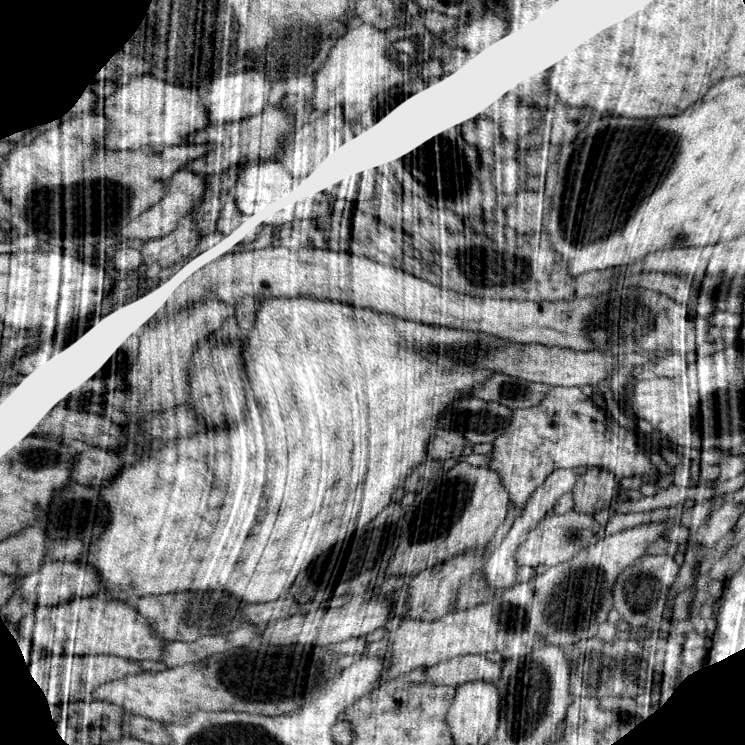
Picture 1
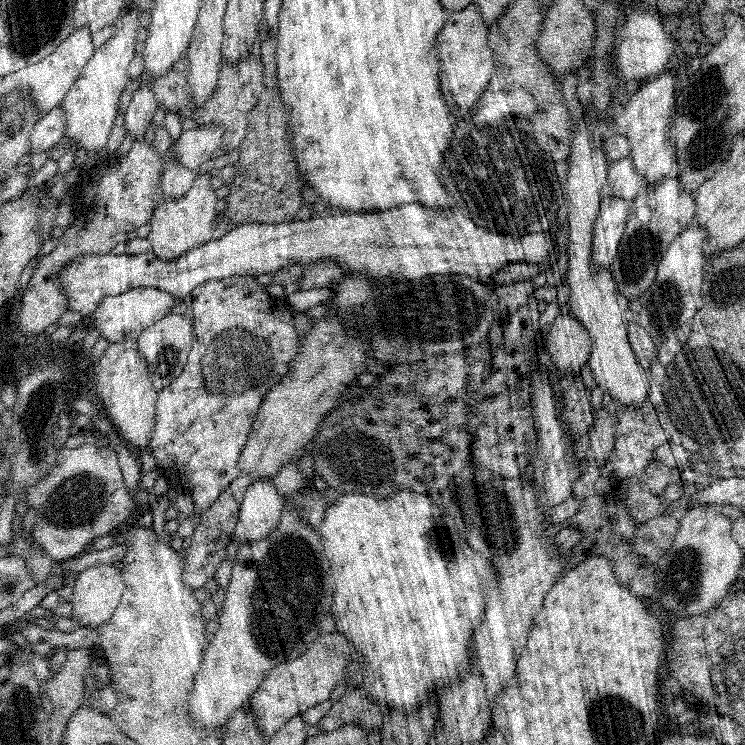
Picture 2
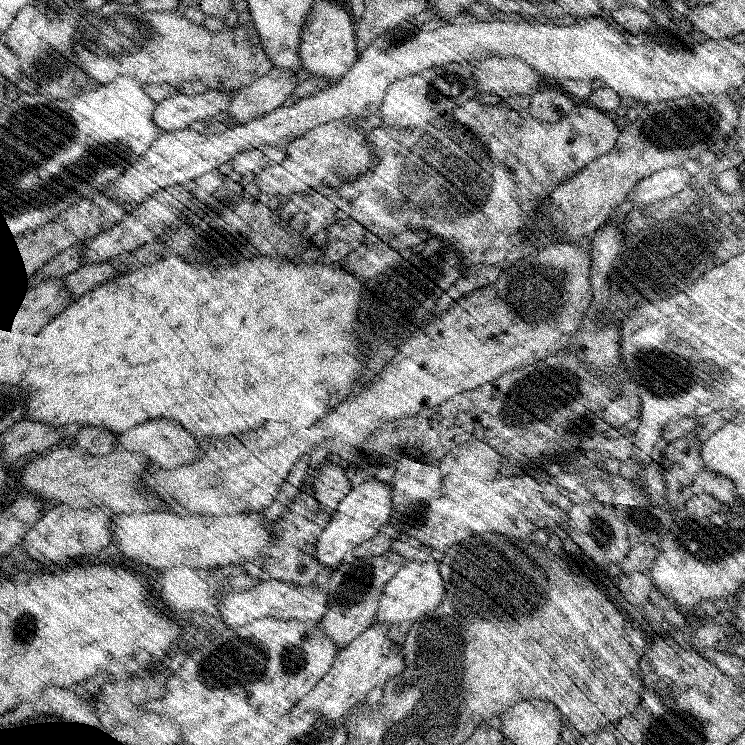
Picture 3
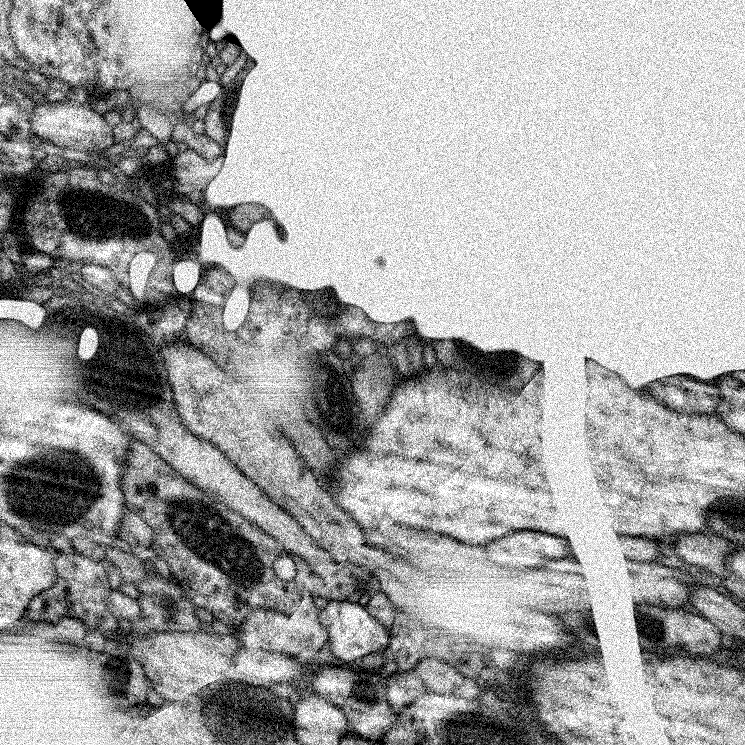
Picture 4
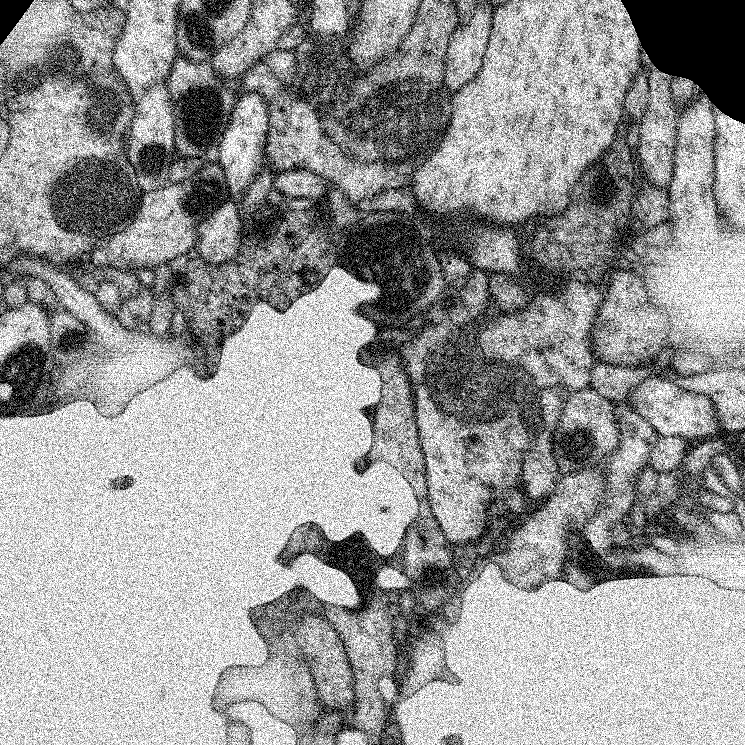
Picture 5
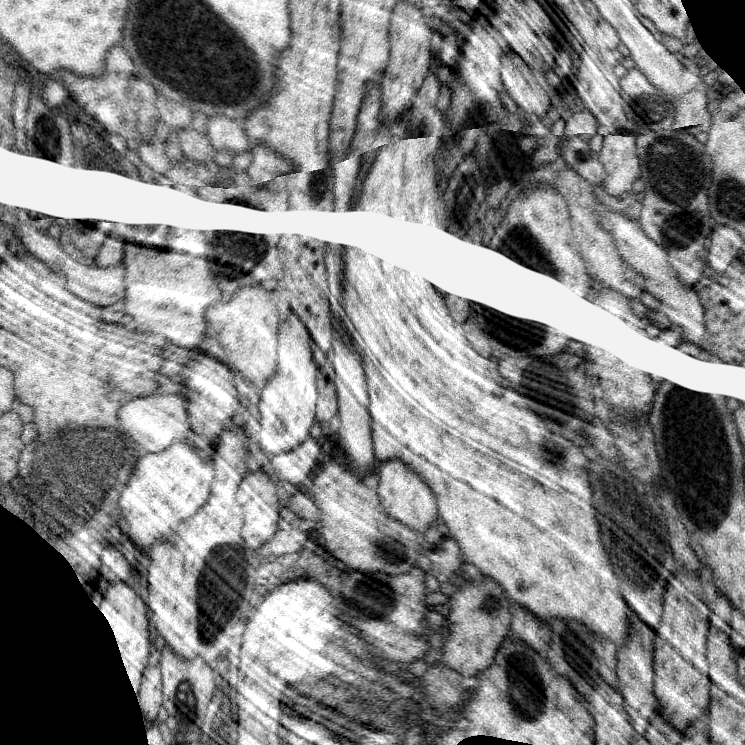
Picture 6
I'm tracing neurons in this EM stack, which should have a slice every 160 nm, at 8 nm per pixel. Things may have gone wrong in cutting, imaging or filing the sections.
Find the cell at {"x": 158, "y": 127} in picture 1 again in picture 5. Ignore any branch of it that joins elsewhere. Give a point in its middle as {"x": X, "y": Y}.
{"x": 145, "y": 50}

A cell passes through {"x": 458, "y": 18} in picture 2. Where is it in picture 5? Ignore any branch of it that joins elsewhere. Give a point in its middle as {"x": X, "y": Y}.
{"x": 466, "y": 46}

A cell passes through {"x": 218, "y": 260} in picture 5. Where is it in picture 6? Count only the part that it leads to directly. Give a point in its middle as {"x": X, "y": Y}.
{"x": 250, "y": 326}

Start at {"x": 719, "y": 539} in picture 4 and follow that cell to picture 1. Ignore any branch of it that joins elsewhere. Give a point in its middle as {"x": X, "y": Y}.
{"x": 97, "y": 464}

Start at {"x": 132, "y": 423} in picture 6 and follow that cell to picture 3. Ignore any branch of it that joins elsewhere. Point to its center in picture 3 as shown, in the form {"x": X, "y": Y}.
{"x": 412, "y": 591}

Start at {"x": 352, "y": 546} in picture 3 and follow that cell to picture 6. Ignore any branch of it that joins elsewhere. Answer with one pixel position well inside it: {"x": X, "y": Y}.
{"x": 287, "y": 411}

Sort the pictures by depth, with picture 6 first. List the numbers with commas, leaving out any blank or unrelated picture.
6, 1, 4, 3, 5, 2

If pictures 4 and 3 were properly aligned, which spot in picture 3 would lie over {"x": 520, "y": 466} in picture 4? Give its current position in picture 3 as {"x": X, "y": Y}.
{"x": 242, "y": 349}

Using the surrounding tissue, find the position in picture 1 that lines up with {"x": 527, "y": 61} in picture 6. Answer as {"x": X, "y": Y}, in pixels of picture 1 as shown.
{"x": 624, "y": 470}

